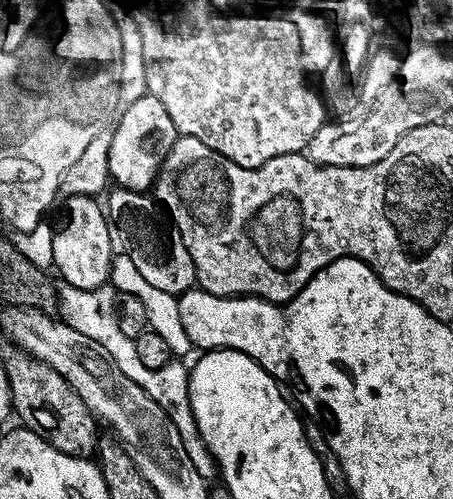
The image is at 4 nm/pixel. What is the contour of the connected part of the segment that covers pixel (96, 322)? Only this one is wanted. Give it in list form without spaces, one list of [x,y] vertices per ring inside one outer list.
[[[61,282],[57,286],[56,311],[59,318],[67,325],[88,329],[88,337],[102,346],[103,350],[110,355],[112,361],[116,363],[118,369],[127,378],[134,379],[134,383],[138,383],[143,390],[146,390],[150,397],[167,412],[167,417],[174,423],[175,430],[181,436],[182,447],[185,448],[186,455],[189,456],[190,463],[194,465],[198,475],[201,475],[204,481],[215,482],[214,479],[217,480],[218,477],[218,466],[204,441],[200,438],[193,408],[190,407],[189,368],[186,365],[184,367],[179,362],[181,360],[174,359],[171,361],[168,364],[168,385],[166,385],[160,379],[160,373],[157,373],[155,369],[146,368],[139,362],[135,338],[125,335],[119,330],[116,294],[116,289],[110,283],[98,288],[84,289]]]

